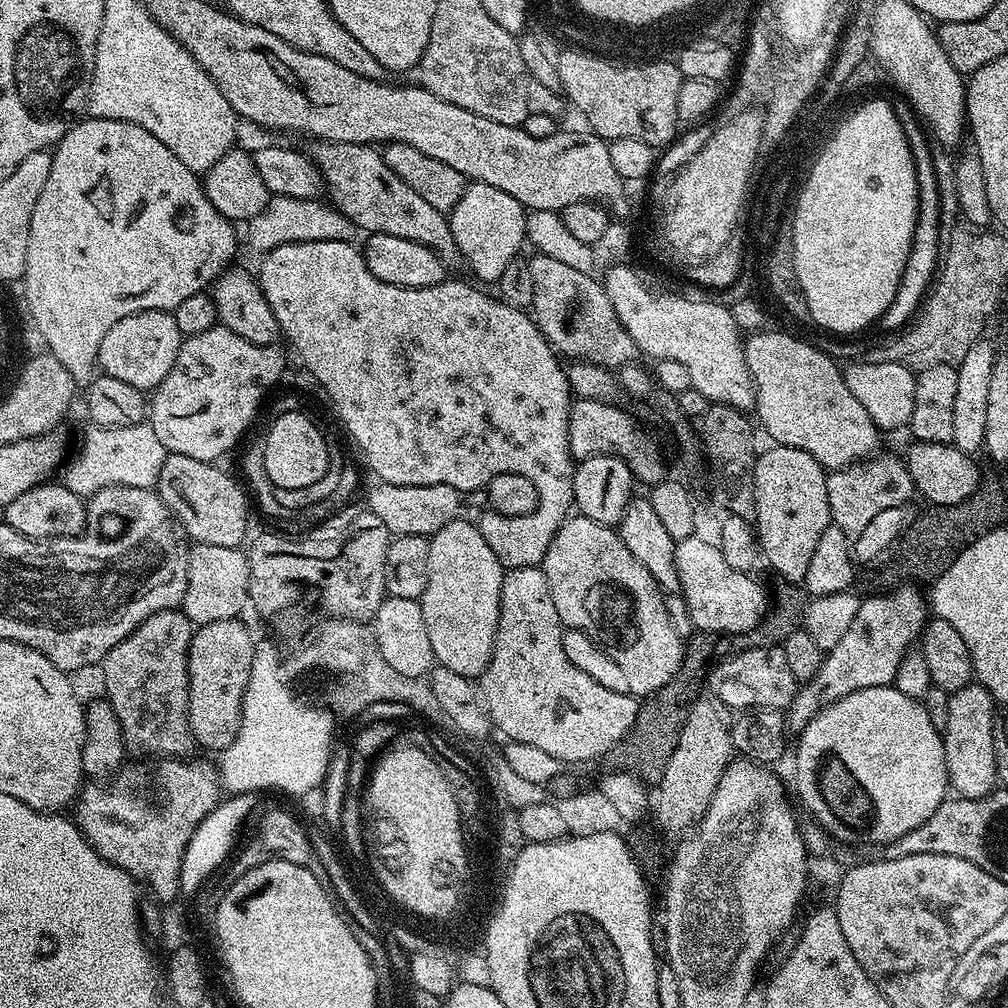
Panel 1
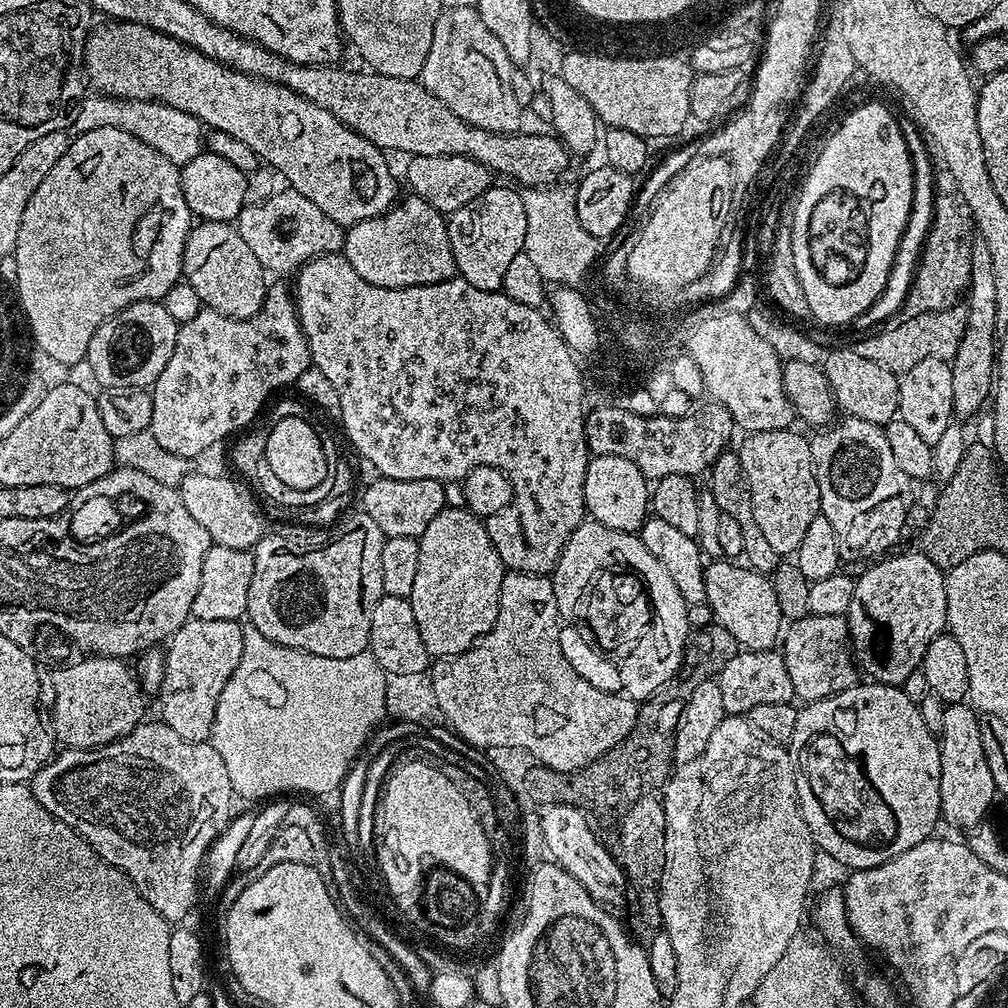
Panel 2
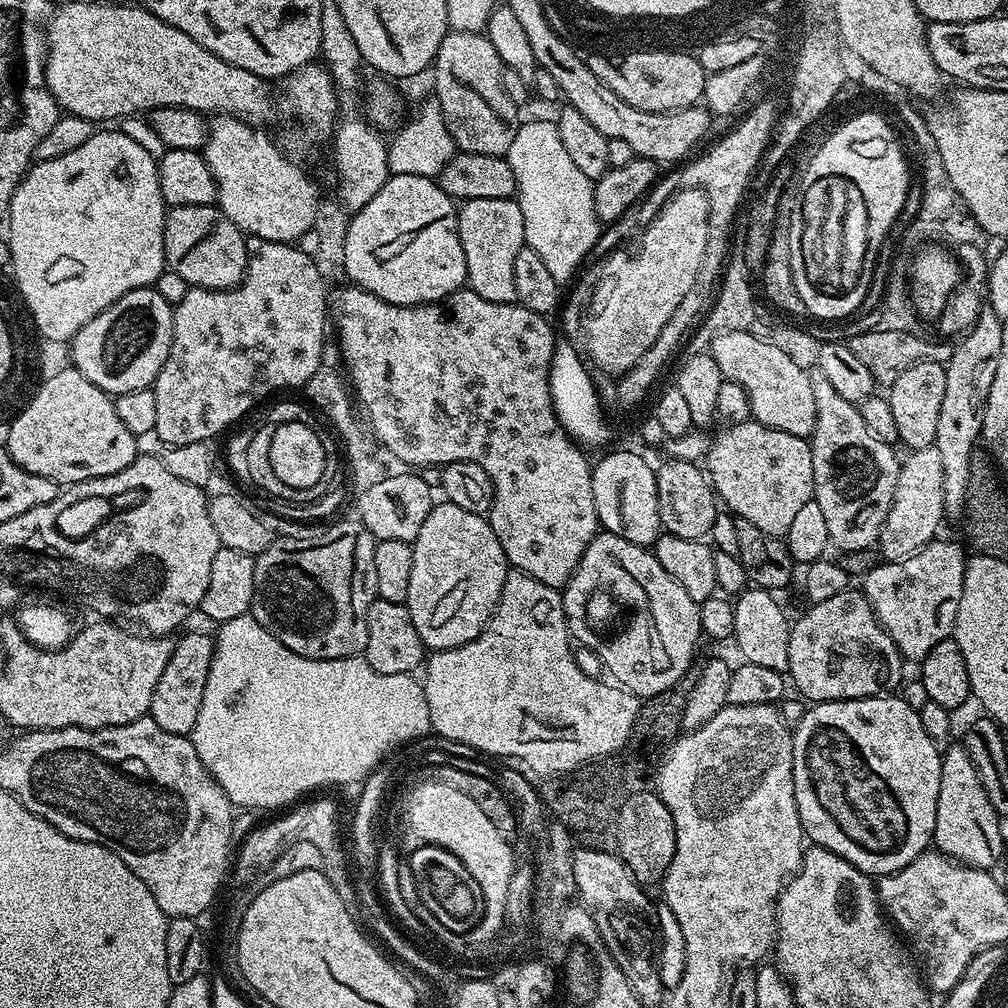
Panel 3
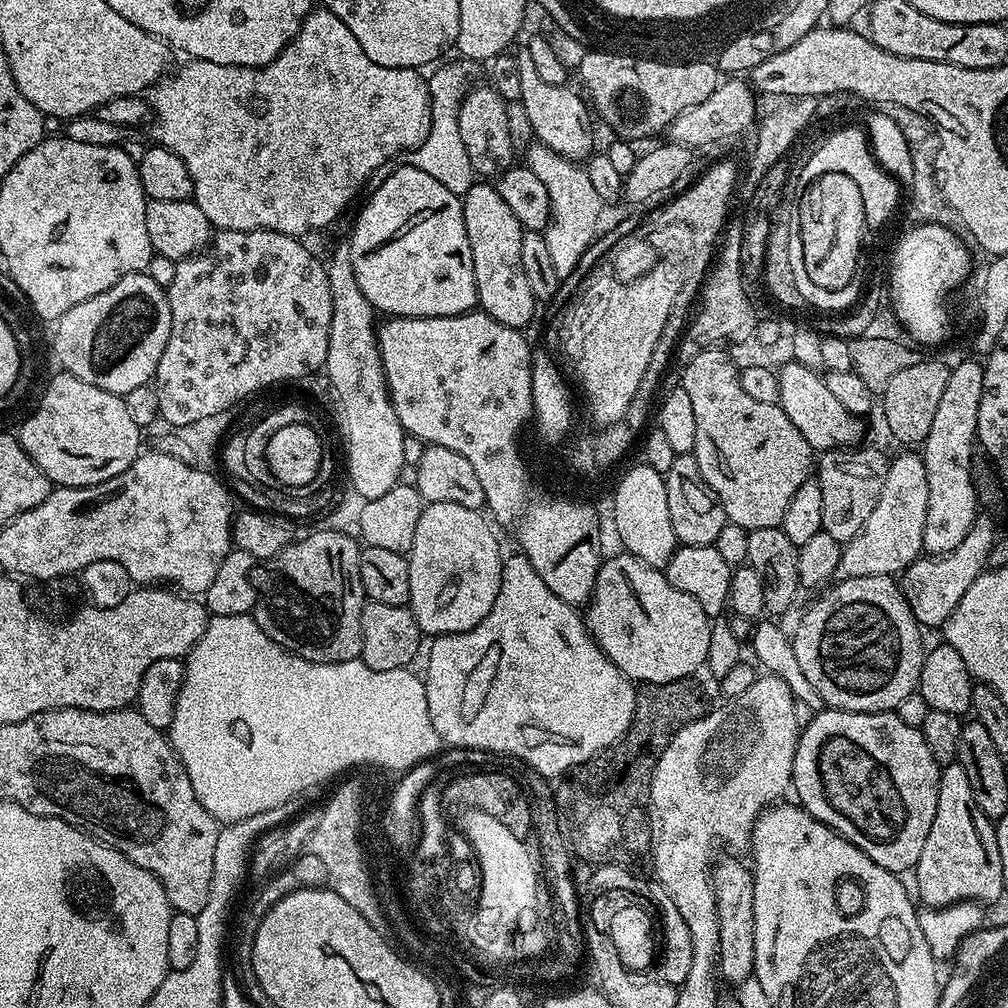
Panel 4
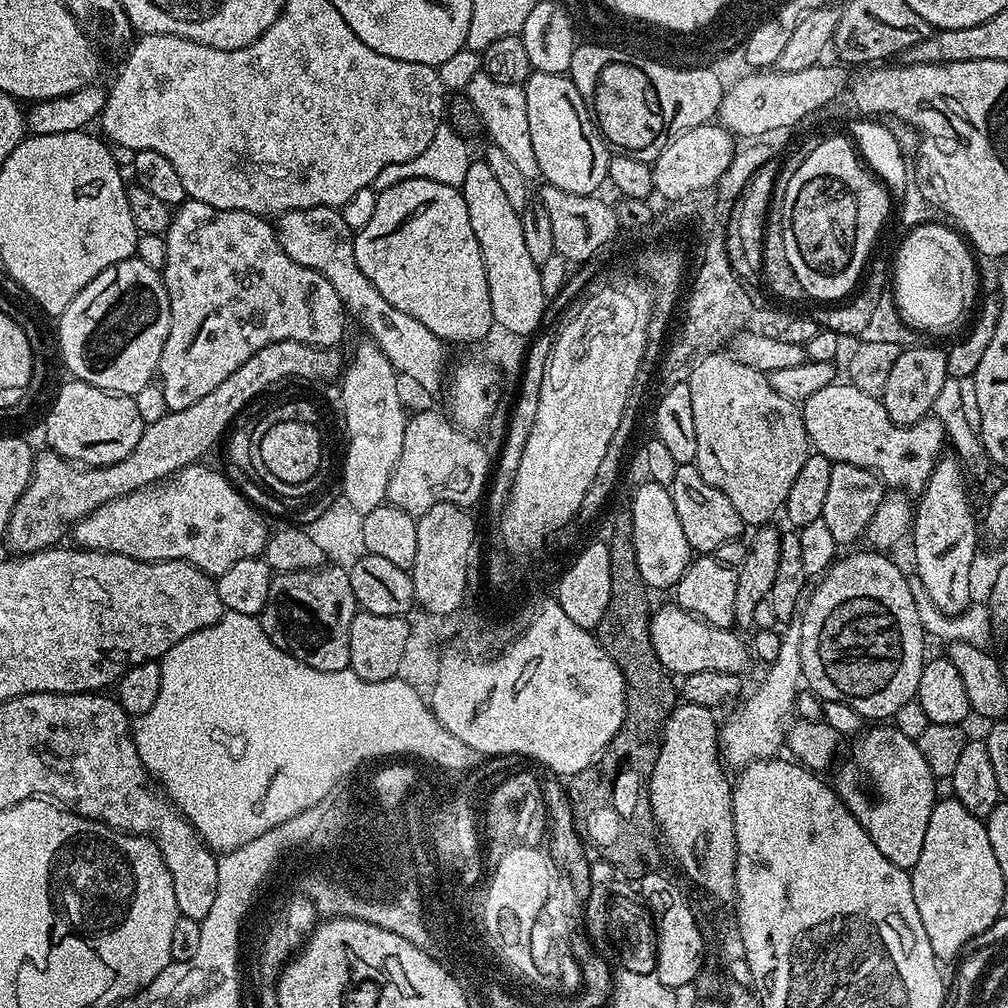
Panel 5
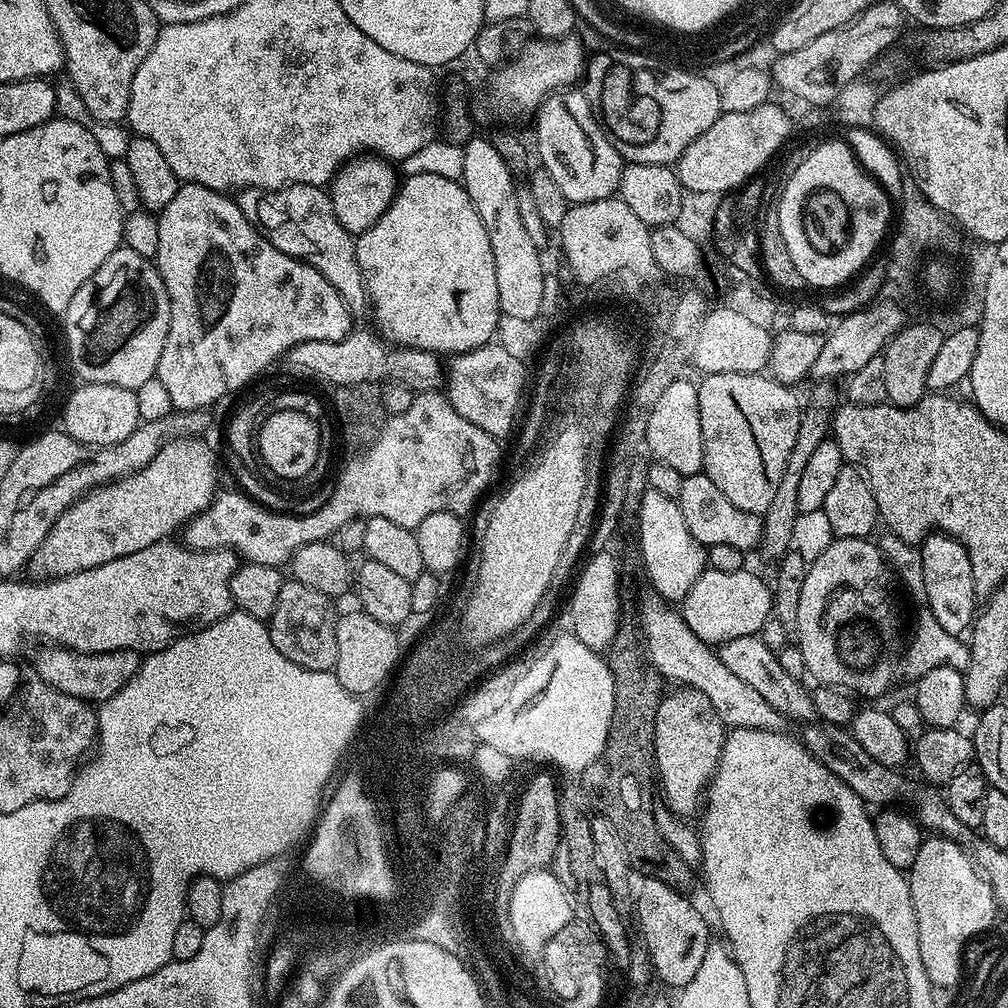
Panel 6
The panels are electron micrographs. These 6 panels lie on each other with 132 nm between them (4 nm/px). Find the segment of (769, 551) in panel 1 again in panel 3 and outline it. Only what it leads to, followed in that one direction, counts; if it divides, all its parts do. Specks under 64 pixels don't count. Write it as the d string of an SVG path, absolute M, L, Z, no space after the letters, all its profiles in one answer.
M751 418L723 430L709 443L706 457L706 475L719 503L731 515L752 522L766 534L787 537L798 510L814 498L811 443Z

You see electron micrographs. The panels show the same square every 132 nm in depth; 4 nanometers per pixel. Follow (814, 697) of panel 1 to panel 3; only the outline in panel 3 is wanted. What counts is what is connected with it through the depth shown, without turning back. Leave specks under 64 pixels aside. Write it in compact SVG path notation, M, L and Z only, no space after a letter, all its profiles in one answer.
M937 538L924 548L919 548L916 553L905 560L890 560L880 562L877 568L872 568L864 576L862 591L864 597L875 610L880 624L894 638L901 657L905 661L922 662L938 642L949 639L953 635L958 614L958 602L962 602L962 582L968 569L968 560L964 552L952 540Z

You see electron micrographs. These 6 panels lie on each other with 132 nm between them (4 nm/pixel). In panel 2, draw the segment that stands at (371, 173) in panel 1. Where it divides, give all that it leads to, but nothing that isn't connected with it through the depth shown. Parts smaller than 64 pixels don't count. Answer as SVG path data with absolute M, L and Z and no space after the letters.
M109 19L108 24L97 23L95 27L89 31L87 40L84 41L84 75L87 83L97 88L99 95L104 98L115 98L118 100L155 100L158 104L165 104L176 110L182 110L186 114L190 114L194 118L198 118L201 124L209 129L225 132L226 134L234 134L234 138L238 138L238 142L243 142L245 146L250 146L250 150L254 150L254 154L258 154L258 158L265 165L268 164L276 172L284 175L283 182L289 189L298 191L305 198L310 198L334 222L341 226L351 226L369 220L375 216L380 216L388 211L393 204L397 203L396 196L396 180L392 177L392 168L388 165L389 157L378 146L374 146L366 138L362 138L354 130L350 130L338 118L334 118L334 114L330 114L330 110L326 110L322 106L318 106L314 100L307 100L302 94L298 94L294 90L290 90L284 84L275 84L269 80L262 80L259 76L248 76L245 72L234 70L230 66L226 66L221 60L210 58L206 54L202 54L197 48L191 48L189 44L178 42L174 38L166 34L147 28L142 24L135 24L130 20L113 20Z

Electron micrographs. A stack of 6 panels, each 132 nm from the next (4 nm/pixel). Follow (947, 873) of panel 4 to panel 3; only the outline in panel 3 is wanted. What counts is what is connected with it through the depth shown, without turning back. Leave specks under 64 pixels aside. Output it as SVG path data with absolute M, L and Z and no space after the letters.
M953 742L943 749L940 765L938 810L932 835L935 847L969 868L995 869L1004 852L1004 832L1000 829L1002 820L994 806L990 806L990 798L986 798L986 790L982 790L982 778L978 778L978 770L974 770L974 762L970 762L970 754L963 743Z

